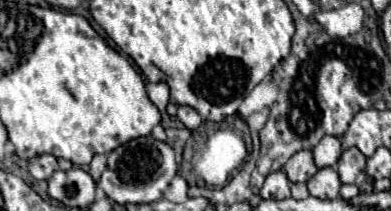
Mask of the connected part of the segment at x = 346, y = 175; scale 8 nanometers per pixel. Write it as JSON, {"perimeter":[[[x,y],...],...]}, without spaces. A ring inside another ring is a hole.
{"perimeter":[[[357,147],[343,151],[339,159],[339,171],[337,171],[341,183],[355,183],[355,177],[359,175],[359,171],[363,171],[365,161],[367,161],[365,155]]]}

